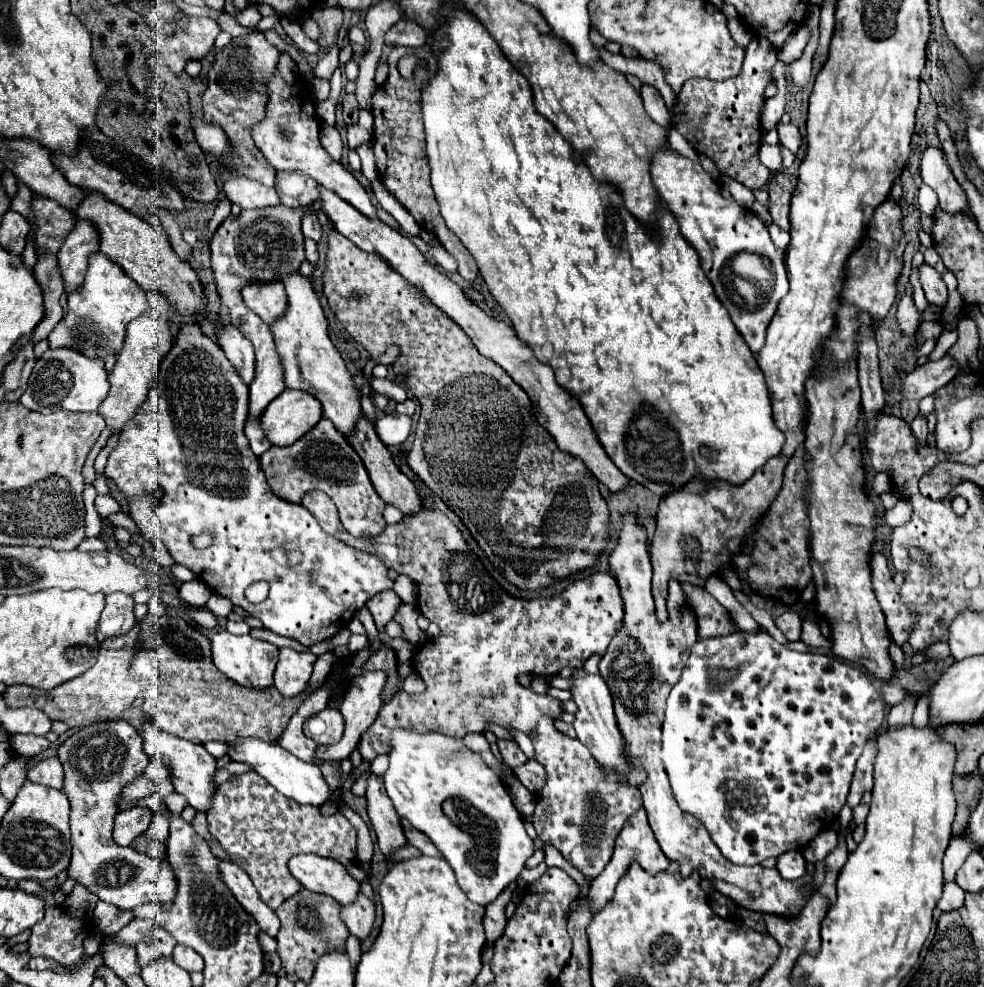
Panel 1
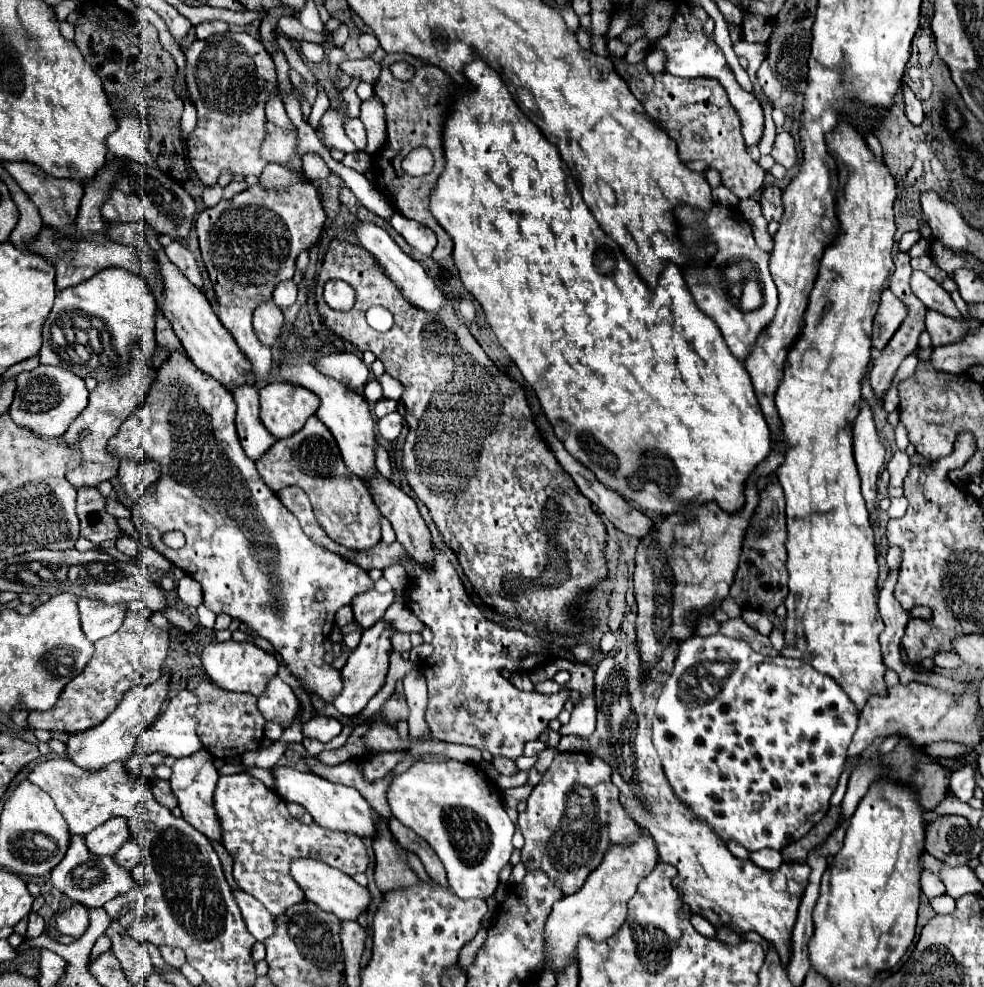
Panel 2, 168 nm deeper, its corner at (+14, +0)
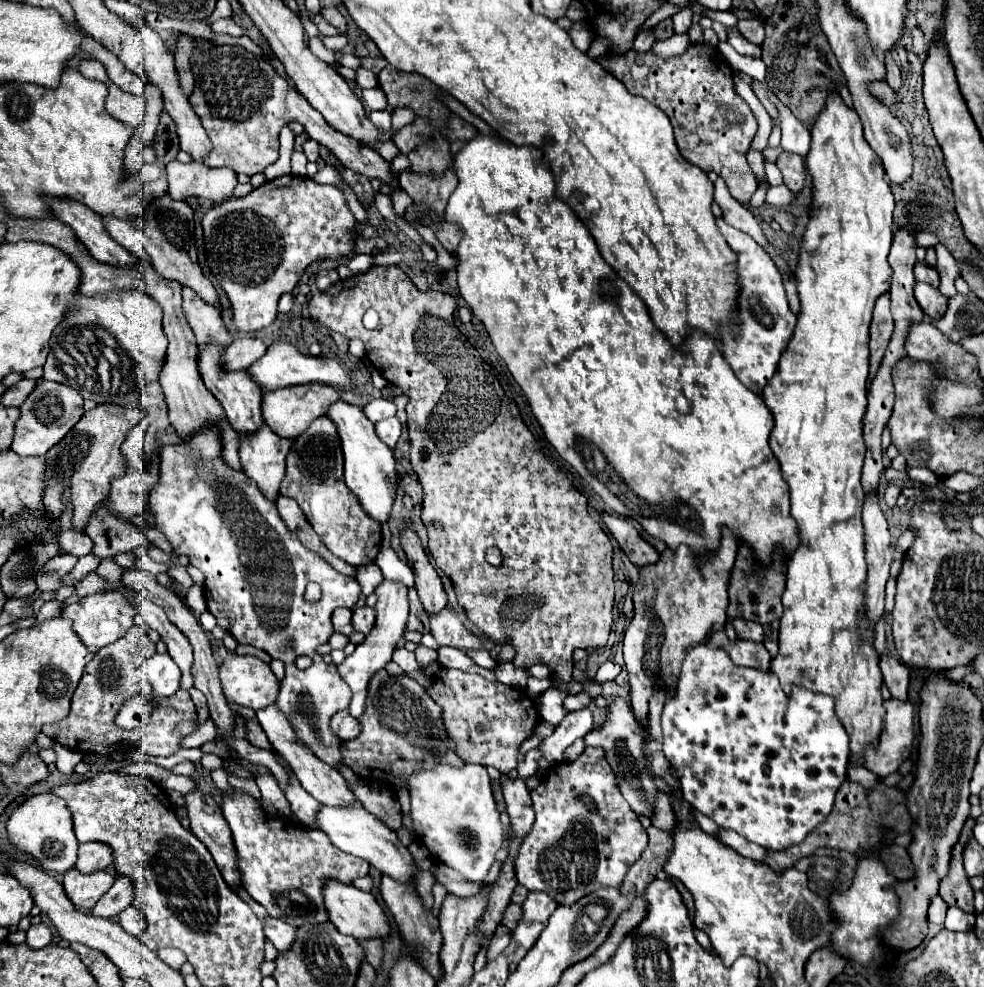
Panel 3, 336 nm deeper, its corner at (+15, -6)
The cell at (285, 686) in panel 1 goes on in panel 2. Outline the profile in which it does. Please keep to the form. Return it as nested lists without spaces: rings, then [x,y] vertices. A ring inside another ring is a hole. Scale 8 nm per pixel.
[[[279,675],[267,683],[257,705],[267,721],[279,721],[283,727],[289,727],[297,713],[297,697]]]

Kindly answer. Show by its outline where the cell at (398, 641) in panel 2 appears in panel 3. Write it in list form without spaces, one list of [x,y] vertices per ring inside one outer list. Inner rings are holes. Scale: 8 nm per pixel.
[[[400,647],[400,649],[396,649],[396,651],[394,651],[392,661],[394,661],[394,663],[398,663],[398,665],[400,665],[400,669],[402,669],[404,673],[418,671],[418,661],[416,661],[414,653],[412,653],[412,651],[406,651],[404,647]]]

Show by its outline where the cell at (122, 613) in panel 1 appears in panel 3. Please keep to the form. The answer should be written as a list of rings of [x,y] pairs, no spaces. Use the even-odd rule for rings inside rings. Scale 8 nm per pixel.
[[[104,591],[100,595],[94,593],[76,603],[68,603],[62,609],[62,617],[68,617],[72,621],[72,629],[76,631],[76,635],[80,637],[80,641],[86,647],[90,647],[92,651],[98,651],[104,645],[110,645],[110,643],[118,641],[120,637],[124,637],[126,631],[134,625],[138,611],[136,611],[136,603],[128,601],[124,595],[120,595],[116,591]]]

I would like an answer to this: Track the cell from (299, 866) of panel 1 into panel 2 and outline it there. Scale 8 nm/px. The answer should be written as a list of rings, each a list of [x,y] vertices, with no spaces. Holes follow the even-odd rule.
[[[297,859],[297,861],[291,861],[291,877],[297,881],[297,885],[303,889],[307,901],[319,905],[321,909],[337,915],[339,919],[357,919],[361,911],[367,909],[369,905],[369,889],[367,887],[361,887],[359,883],[353,881],[353,877],[321,863],[321,861],[313,861],[313,859]]]

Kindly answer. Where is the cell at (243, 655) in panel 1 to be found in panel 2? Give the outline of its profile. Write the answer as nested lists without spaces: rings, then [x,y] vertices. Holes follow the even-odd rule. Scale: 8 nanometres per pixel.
[[[215,641],[215,643],[207,643],[203,653],[201,653],[201,663],[207,671],[207,675],[221,685],[221,689],[227,691],[245,691],[251,695],[261,695],[265,685],[269,683],[269,679],[277,673],[277,659],[269,653],[265,653],[263,649],[259,649],[253,643],[239,643],[239,641]]]

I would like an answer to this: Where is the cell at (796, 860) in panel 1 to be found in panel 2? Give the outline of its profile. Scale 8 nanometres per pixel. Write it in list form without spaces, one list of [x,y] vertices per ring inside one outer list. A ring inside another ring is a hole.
[[[761,849],[761,851],[755,851],[755,853],[751,853],[751,861],[757,865],[757,867],[761,867],[761,869],[765,869],[765,871],[777,871],[781,865],[783,865],[783,857],[781,857],[781,853],[779,851],[775,851],[775,849]]]

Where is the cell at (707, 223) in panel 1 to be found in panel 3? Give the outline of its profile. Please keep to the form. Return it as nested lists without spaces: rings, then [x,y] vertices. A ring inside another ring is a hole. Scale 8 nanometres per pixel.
[[[718,219],[718,227],[720,227],[720,231],[722,231],[722,235],[728,239],[728,245],[738,253],[738,281],[740,281],[740,285],[742,285],[742,291],[740,291],[740,297],[738,297],[738,317],[740,317],[740,333],[738,335],[732,335],[732,329],[728,329],[728,325],[726,325],[726,331],[722,331],[722,355],[724,355],[724,359],[730,363],[730,367],[734,369],[734,373],[736,373],[736,377],[750,389],[750,391],[754,391],[754,393],[762,393],[762,389],[766,387],[766,383],[772,379],[772,375],[776,373],[776,367],[778,367],[778,361],[780,361],[780,355],[782,355],[782,351],[784,351],[784,347],[786,347],[786,343],[790,341],[790,337],[792,337],[792,331],[794,331],[794,327],[796,327],[796,315],[788,309],[788,301],[786,301],[786,293],[784,293],[784,285],[782,285],[782,275],[778,273],[778,269],[774,267],[774,263],[772,263],[772,259],[768,257],[768,253],[752,239],[752,237],[748,237],[746,233],[742,233],[742,231],[738,231],[738,229],[734,229],[734,227],[730,227],[724,219]],[[756,303],[758,303],[758,307],[762,307],[762,311],[764,313],[768,313],[770,315],[770,319],[772,319],[772,323],[762,323],[762,319],[760,319],[760,315],[756,317],[754,313],[752,313],[752,309],[756,307]]]

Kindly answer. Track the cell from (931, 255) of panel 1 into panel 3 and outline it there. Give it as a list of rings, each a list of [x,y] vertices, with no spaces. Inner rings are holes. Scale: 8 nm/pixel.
[[[916,263],[914,275],[916,275],[918,281],[924,281],[924,283],[928,283],[928,285],[932,285],[932,287],[938,287],[938,285],[940,285],[940,275],[938,275],[938,271],[926,267],[924,263]]]

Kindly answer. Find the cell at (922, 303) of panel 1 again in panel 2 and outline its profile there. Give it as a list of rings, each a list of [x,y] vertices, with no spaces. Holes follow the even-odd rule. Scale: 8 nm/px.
[[[909,231],[909,233],[905,233],[903,239],[899,241],[899,251],[901,251],[901,253],[907,253],[919,239],[921,239],[919,231]]]

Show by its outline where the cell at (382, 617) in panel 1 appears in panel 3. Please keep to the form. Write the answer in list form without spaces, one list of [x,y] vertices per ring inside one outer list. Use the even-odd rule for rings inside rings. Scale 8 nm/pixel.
[[[358,607],[352,615],[352,625],[354,625],[354,631],[360,631],[364,635],[368,635],[374,627],[374,609],[372,607]]]

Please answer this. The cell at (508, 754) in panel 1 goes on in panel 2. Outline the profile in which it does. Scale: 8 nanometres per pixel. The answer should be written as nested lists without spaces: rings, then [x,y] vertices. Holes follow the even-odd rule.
[[[493,757],[493,767],[503,775],[515,775],[519,771],[515,761],[509,757]]]

